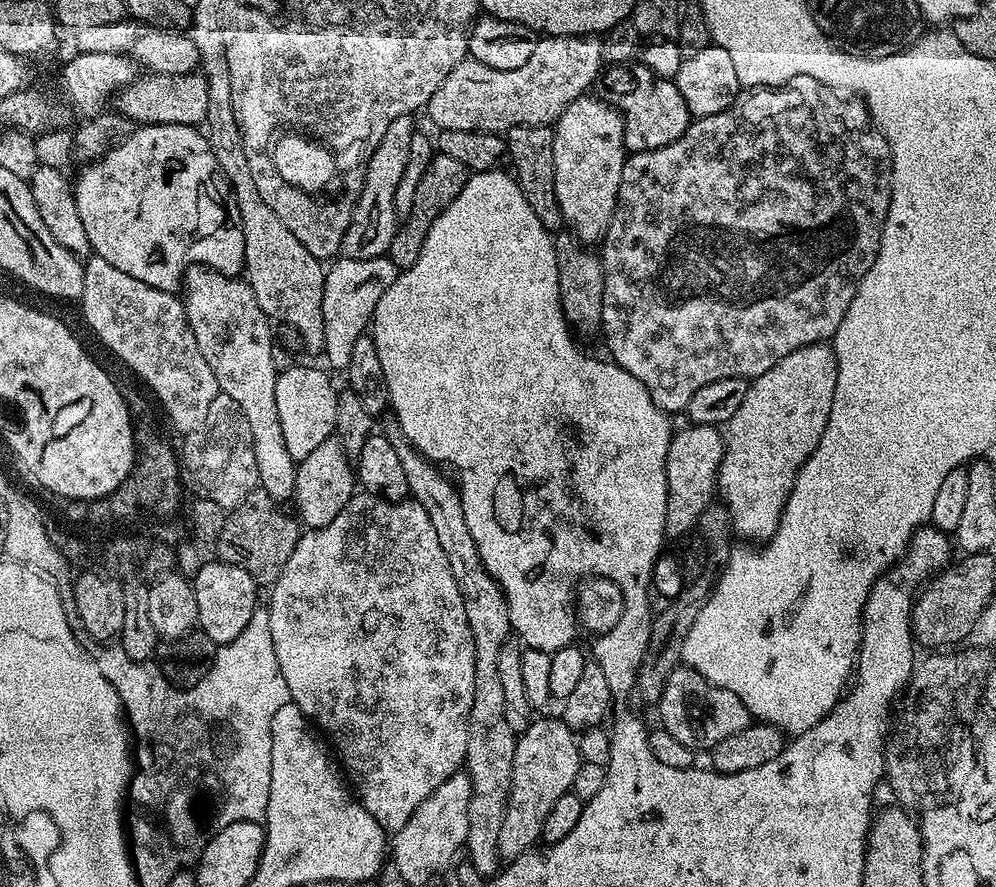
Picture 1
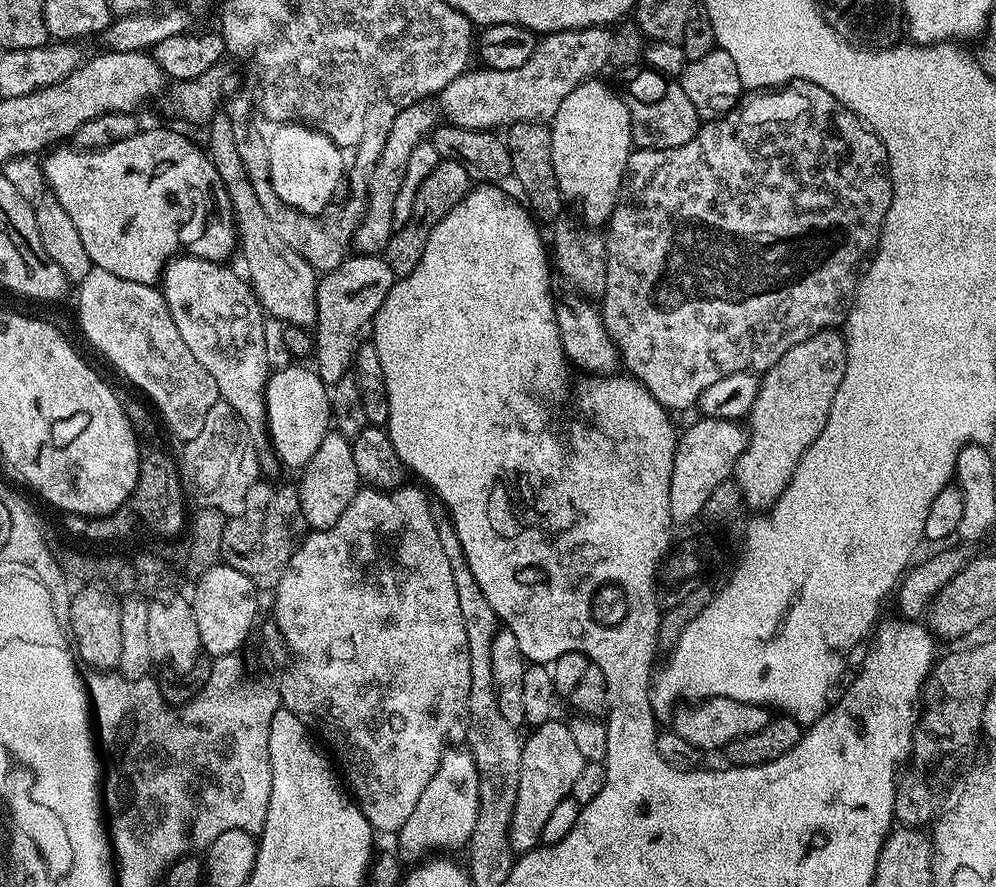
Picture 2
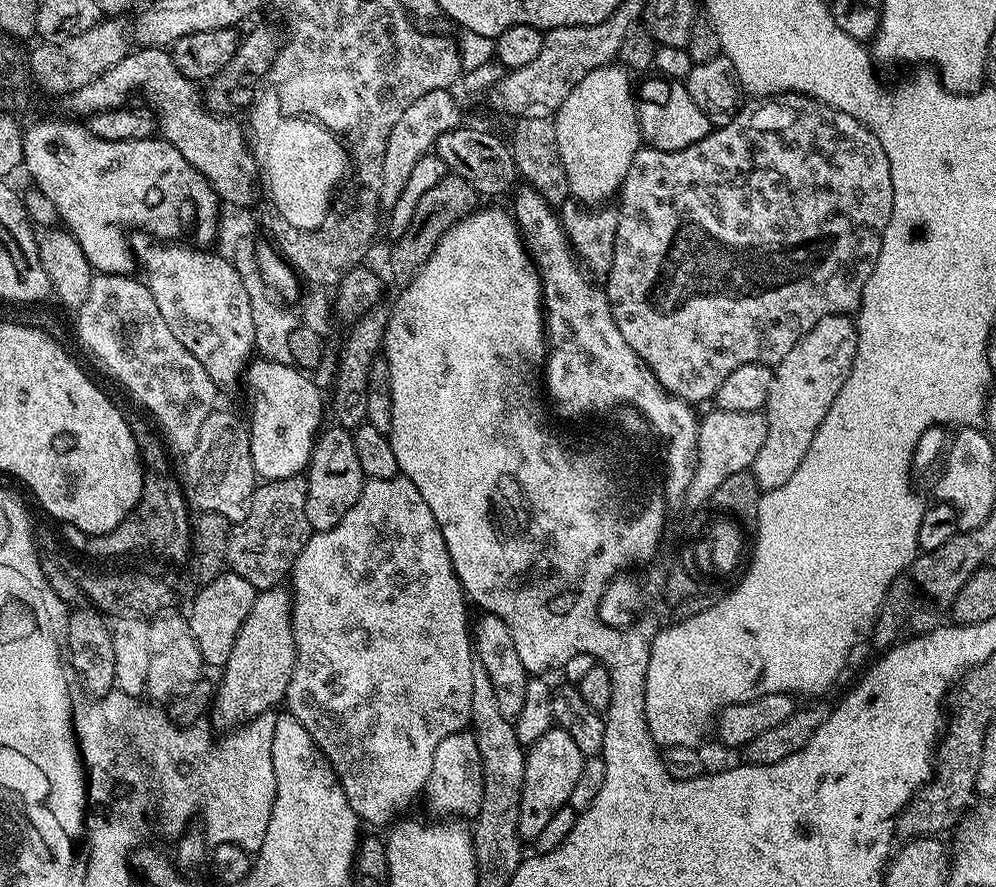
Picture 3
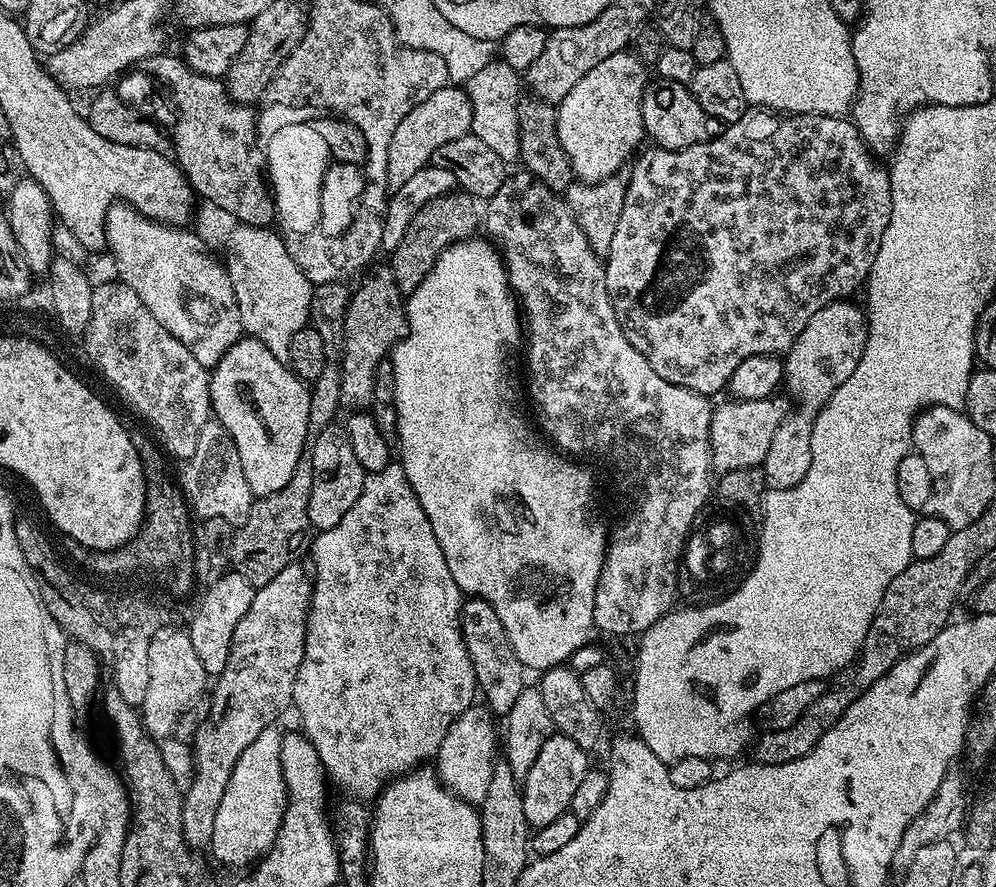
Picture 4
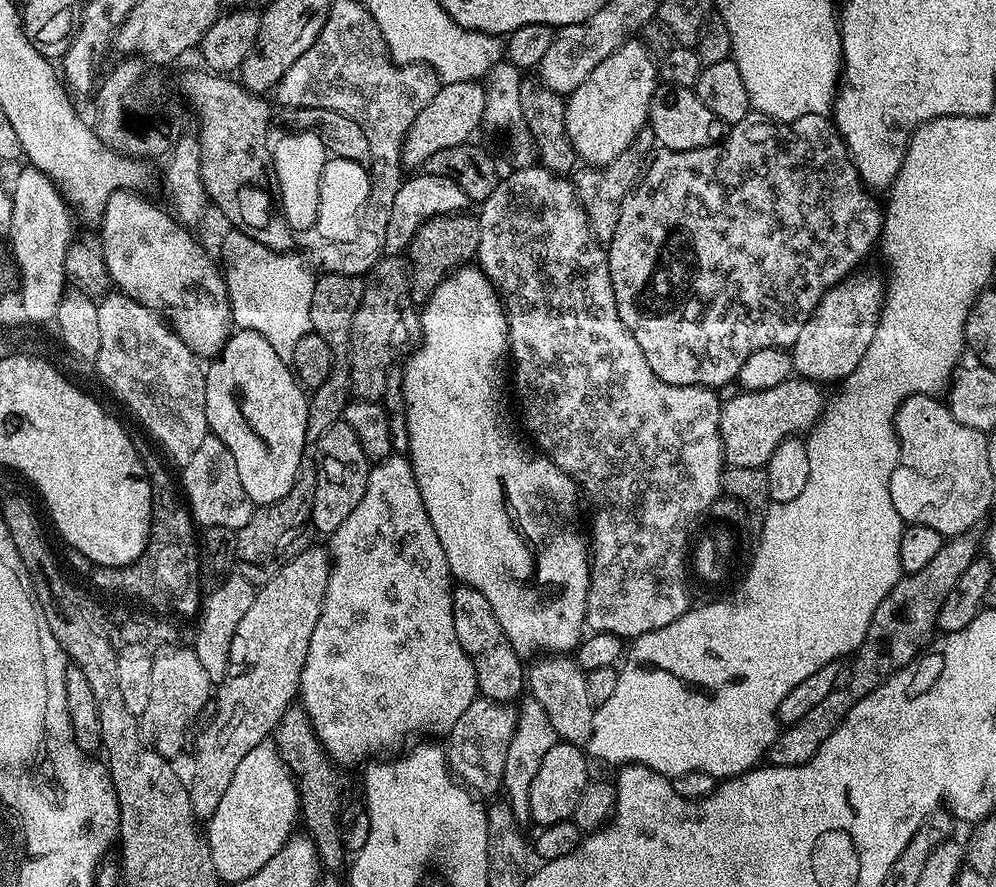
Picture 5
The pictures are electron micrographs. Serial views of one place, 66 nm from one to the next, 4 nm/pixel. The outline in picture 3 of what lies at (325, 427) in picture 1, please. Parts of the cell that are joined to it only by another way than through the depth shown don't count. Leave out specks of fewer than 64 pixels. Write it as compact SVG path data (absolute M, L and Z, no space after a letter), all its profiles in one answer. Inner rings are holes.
M263 358L249 363L242 376L252 395L252 424L248 428L250 454L257 477L261 481L291 480L308 467L312 447L321 431L326 404L320 401L322 392L307 371L292 364L283 364Z

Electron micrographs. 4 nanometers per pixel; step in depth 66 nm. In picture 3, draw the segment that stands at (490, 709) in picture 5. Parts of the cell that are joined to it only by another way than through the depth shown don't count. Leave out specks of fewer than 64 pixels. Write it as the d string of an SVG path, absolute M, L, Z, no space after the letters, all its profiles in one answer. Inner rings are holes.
M465 730L442 738L442 742L438 742L438 750L434 750L434 766L430 766L430 778L422 793L423 799L428 799L437 817L475 818L482 806L483 793L482 758L475 735Z

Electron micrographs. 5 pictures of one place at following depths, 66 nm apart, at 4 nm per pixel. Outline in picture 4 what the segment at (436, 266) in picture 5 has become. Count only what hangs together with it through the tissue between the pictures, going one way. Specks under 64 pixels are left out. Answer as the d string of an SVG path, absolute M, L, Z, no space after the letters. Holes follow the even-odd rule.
M453 190L442 198L434 198L434 202L426 202L414 218L410 218L410 226L406 226L406 234L402 234L402 242L390 253L390 267L394 274L394 282L398 290L407 298L411 292L418 290L422 278L430 274L434 262L449 246L459 240L471 240L481 231L482 208L477 197L463 190Z

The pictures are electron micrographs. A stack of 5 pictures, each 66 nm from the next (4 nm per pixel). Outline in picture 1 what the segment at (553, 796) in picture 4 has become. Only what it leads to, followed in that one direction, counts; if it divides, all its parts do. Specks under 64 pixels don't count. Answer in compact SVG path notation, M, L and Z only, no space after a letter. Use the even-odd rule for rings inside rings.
M552 716L533 719L527 730L517 735L506 818L502 818L502 834L498 834L501 861L517 860L529 848L537 847L554 802L572 791L581 763L577 737L563 719L555 720Z

